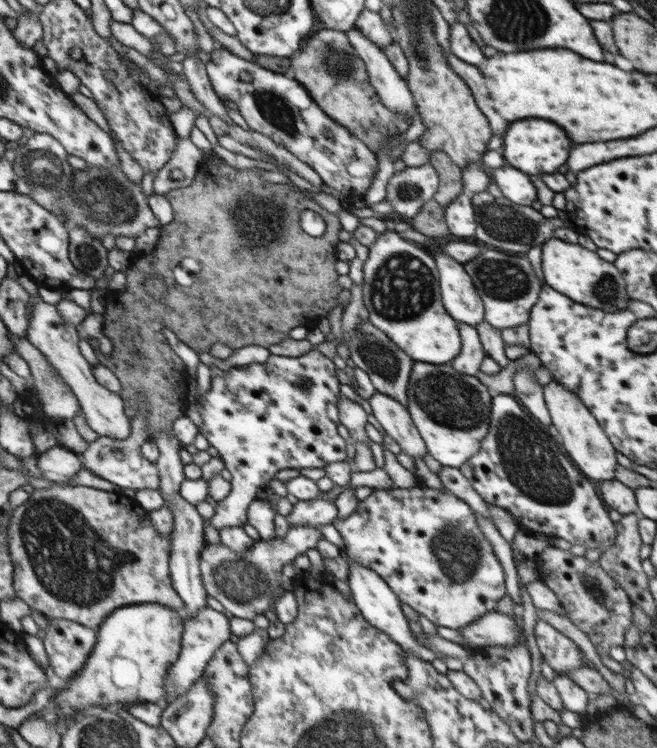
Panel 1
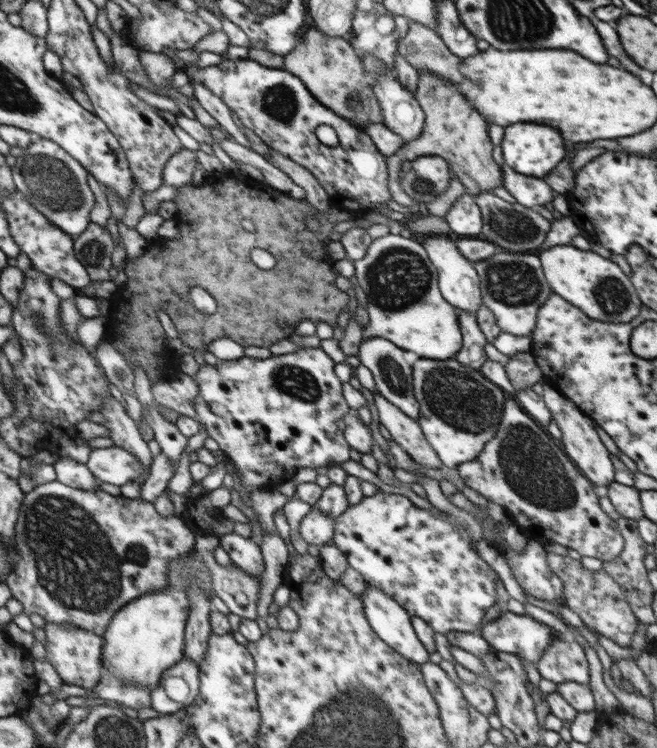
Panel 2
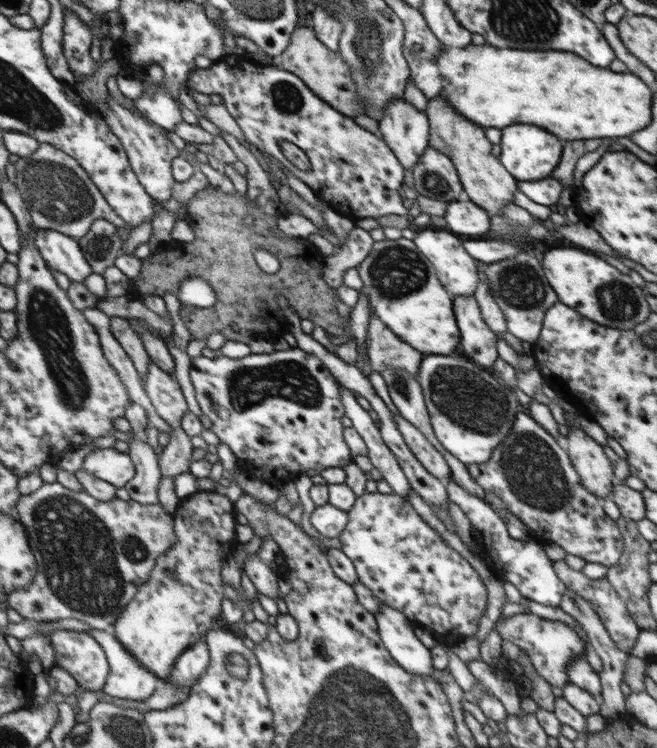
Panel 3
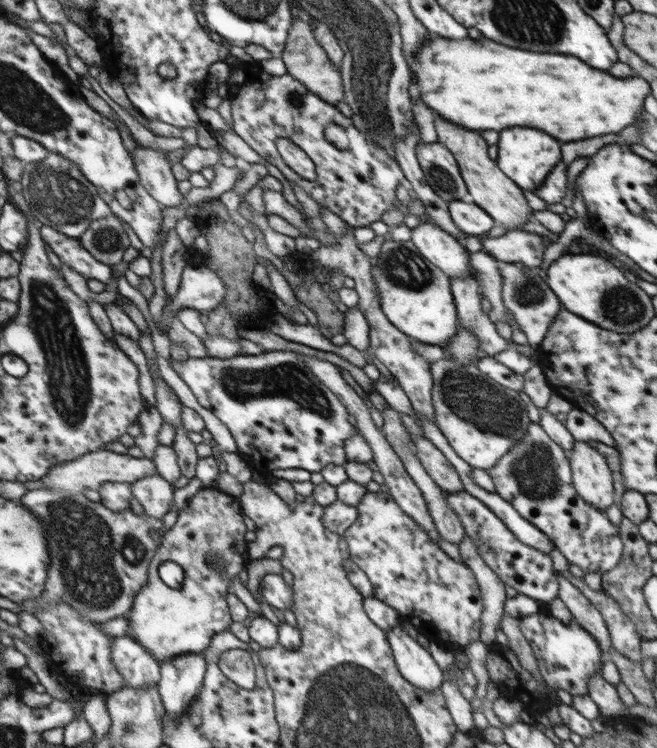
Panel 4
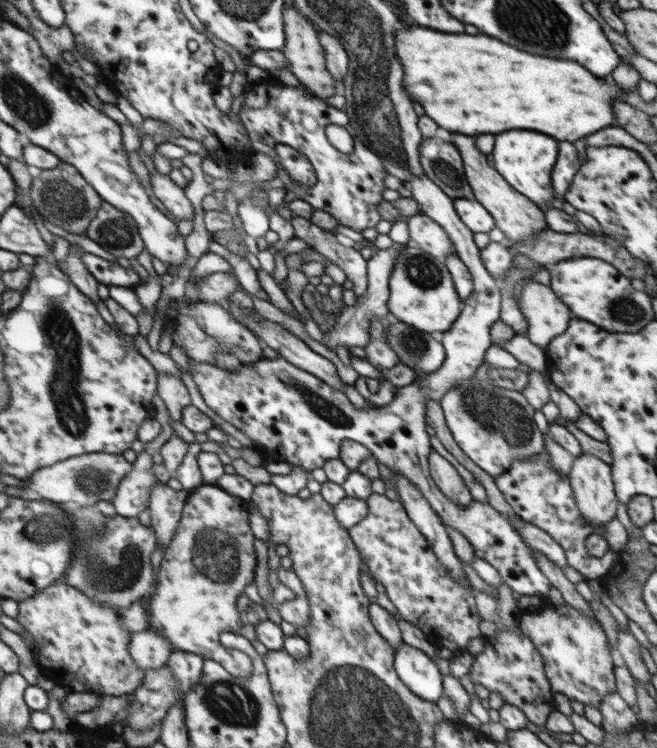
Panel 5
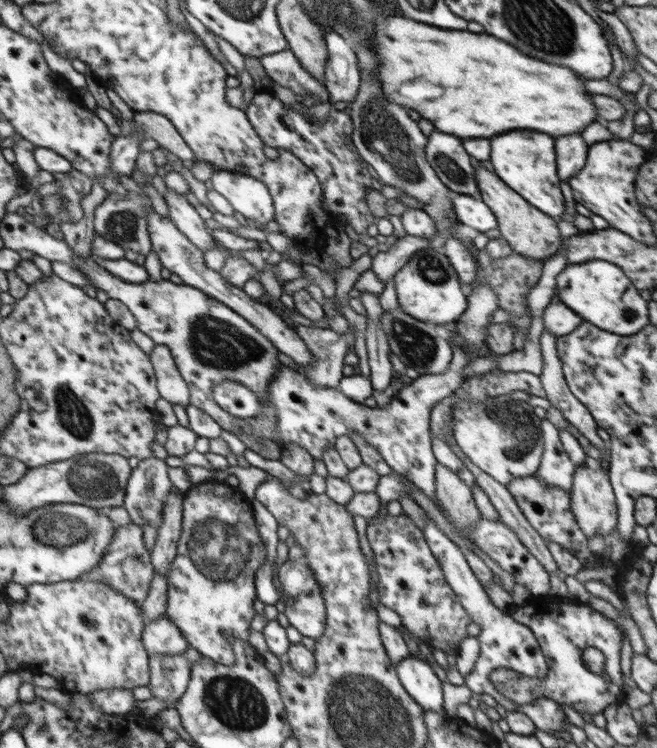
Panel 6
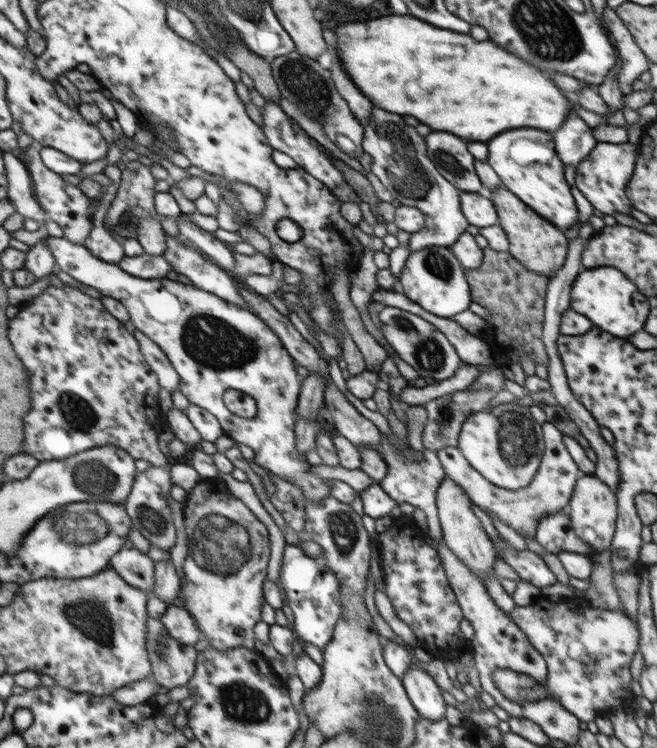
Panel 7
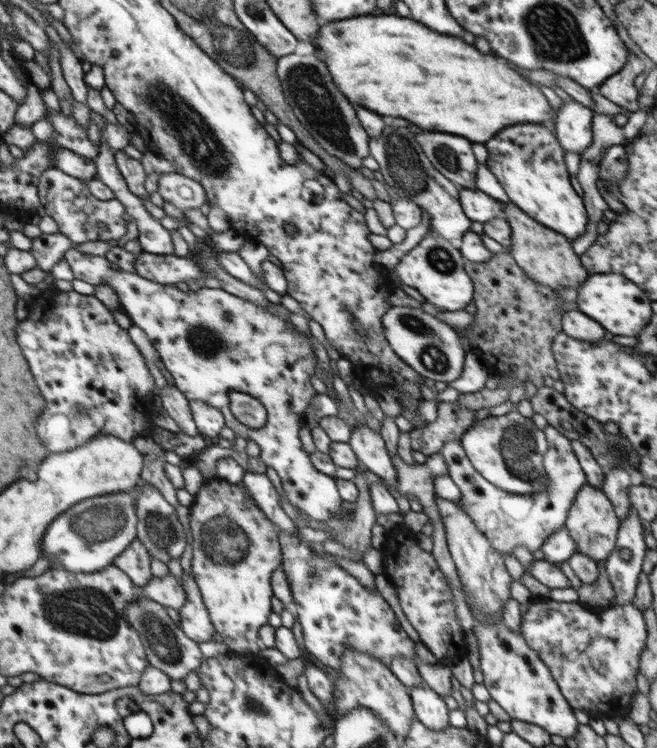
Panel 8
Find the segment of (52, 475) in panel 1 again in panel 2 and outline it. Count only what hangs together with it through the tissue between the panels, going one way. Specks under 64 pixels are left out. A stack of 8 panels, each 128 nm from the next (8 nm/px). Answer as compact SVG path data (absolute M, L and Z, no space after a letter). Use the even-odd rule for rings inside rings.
M59 453L59 458L53 463L53 466L58 482L82 490L100 489L100 484L90 469L76 459Z

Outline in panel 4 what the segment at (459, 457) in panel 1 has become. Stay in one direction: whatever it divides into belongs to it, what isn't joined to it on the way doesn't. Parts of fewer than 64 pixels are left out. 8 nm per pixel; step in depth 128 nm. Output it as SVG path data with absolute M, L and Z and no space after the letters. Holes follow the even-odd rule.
M446 357L429 365L432 372L432 406L436 424L456 454L473 468L490 469L526 433L530 418L526 404L511 388L498 384L477 365L462 365Z

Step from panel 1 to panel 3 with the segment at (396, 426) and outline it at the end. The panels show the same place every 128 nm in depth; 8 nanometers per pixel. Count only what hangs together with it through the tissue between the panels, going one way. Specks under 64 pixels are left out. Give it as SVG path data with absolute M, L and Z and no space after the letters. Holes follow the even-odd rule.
M392 412L392 418L404 436L412 454L422 463L422 466L443 482L451 479L451 468L448 466L444 455L432 446L432 443L412 423L408 422L400 413Z

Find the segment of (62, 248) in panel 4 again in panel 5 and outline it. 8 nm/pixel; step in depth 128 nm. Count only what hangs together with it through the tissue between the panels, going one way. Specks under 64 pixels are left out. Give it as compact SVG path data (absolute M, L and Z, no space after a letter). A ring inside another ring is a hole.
M86 251L80 253L80 260L99 283L133 288L141 284L140 277L134 270L124 268L118 262L108 261Z

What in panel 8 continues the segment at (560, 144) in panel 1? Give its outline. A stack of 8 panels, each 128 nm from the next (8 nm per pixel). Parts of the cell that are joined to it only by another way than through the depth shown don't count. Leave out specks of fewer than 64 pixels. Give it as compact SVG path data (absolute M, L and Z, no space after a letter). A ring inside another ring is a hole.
M518 124L504 128L486 142L490 158L485 162L506 191L508 200L526 212L534 221L569 240L584 235L589 219L580 197L572 184L564 162L565 151L560 147L551 128L540 124Z

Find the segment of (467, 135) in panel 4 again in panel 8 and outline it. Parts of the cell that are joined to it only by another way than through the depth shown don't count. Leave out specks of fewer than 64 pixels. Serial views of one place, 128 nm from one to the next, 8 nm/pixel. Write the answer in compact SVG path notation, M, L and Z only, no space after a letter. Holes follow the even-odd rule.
M508 202L504 207L505 216L503 218L512 230L511 255L518 266L534 281L542 283L552 290L570 288L576 292L580 289L580 285L590 274L582 266L578 254L572 248L571 241L564 235L540 225L512 202Z

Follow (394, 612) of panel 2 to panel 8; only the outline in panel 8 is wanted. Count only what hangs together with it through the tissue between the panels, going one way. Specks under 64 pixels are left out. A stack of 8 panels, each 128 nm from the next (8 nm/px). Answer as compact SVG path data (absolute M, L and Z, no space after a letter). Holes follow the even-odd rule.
M425 684L414 686L409 690L409 694L416 719L430 730L446 730L450 725L449 710L440 695Z

